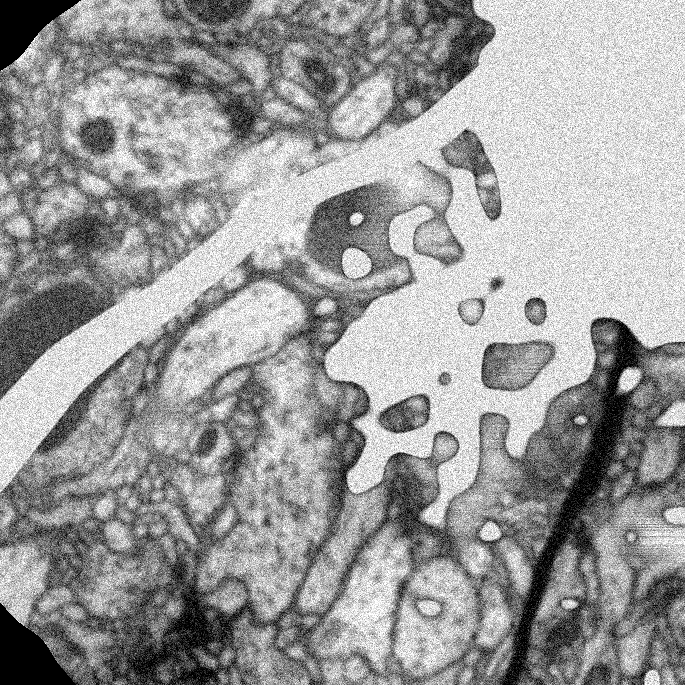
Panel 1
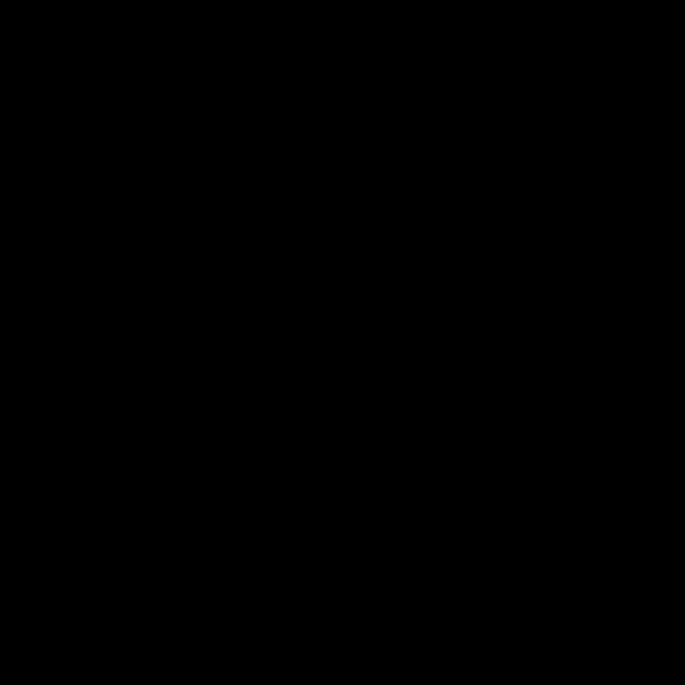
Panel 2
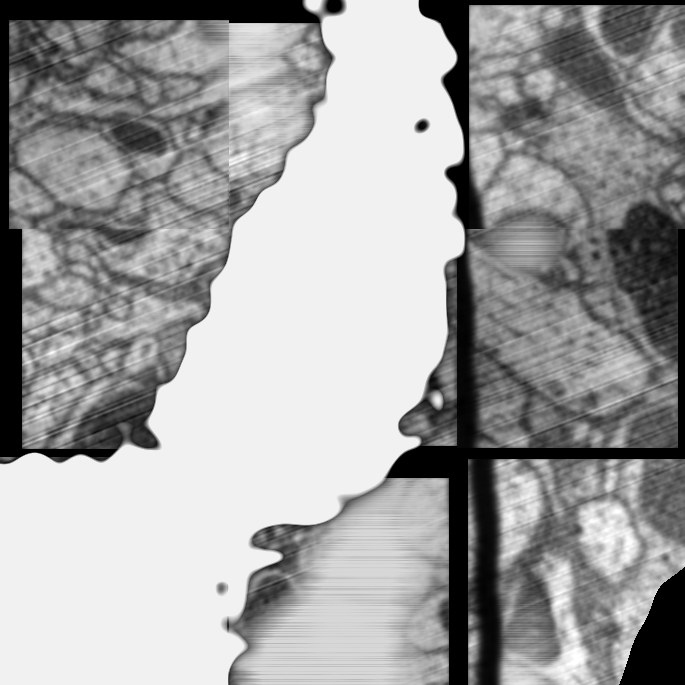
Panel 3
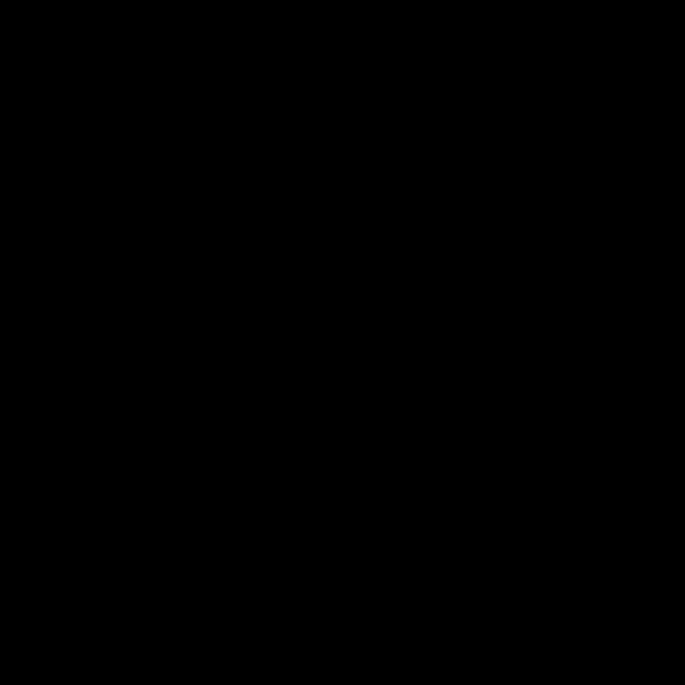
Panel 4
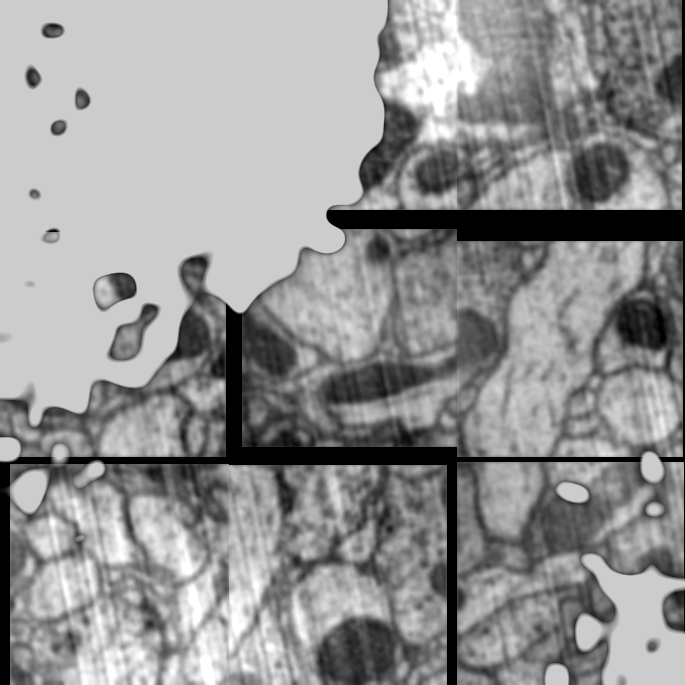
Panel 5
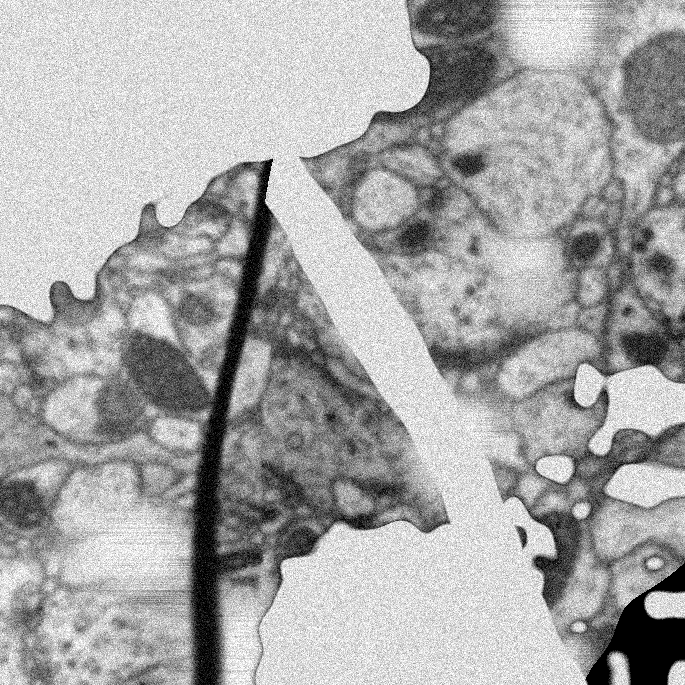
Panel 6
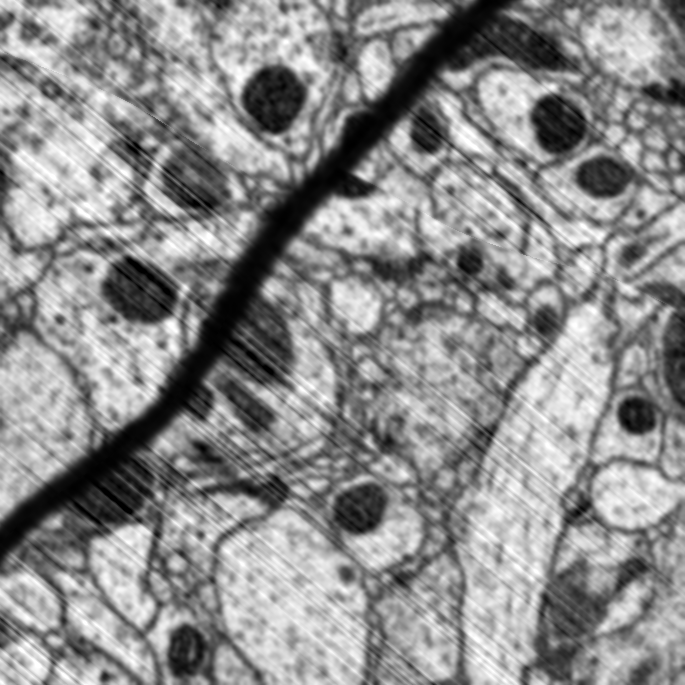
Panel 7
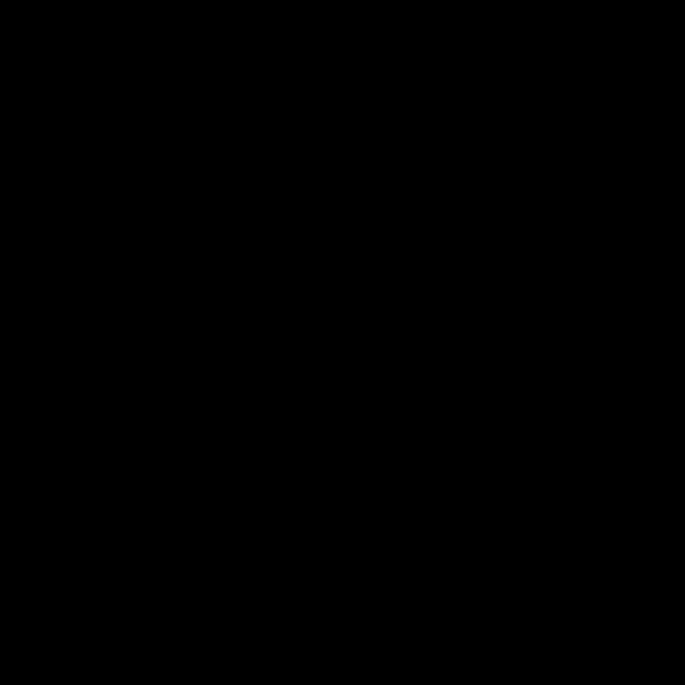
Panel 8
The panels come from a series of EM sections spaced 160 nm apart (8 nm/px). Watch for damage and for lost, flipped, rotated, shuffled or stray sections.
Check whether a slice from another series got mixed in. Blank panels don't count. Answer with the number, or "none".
1

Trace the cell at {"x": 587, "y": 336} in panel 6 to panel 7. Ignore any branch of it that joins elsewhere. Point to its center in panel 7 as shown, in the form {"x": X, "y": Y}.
{"x": 120, "y": 562}

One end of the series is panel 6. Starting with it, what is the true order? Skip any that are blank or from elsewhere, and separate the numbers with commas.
6, 3, 7, 5

